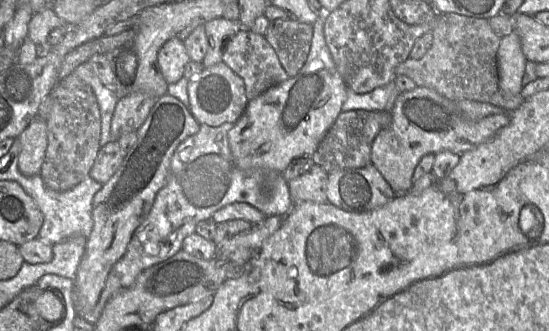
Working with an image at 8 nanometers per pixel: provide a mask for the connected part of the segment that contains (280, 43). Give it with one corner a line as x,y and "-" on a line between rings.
294,17
269,20
265,38
275,50
289,77
303,68
310,51
313,25

